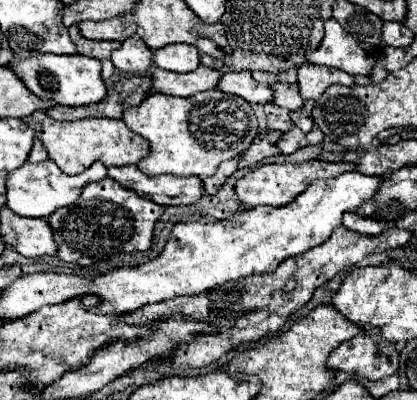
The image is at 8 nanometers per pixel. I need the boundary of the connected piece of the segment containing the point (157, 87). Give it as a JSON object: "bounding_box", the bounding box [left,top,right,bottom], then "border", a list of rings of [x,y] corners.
{"bounding_box":[148,64,222,96],"border":[[[200,64],[196,70],[188,74],[172,74],[168,70],[154,68],[152,70],[152,86],[148,94],[162,92],[170,96],[192,96],[200,90],[210,90],[216,86],[216,80],[222,76],[222,72],[212,70],[204,64]]]}

